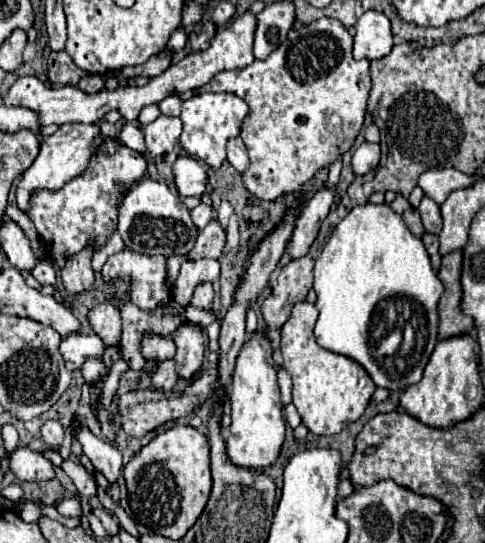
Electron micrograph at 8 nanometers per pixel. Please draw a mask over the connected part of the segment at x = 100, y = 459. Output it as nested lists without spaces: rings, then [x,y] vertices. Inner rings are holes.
[[[82,426],[78,430],[72,430],[72,434],[80,440],[84,454],[94,464],[94,468],[102,472],[110,484],[118,482],[122,474],[122,454],[116,450],[116,446],[98,440]]]

